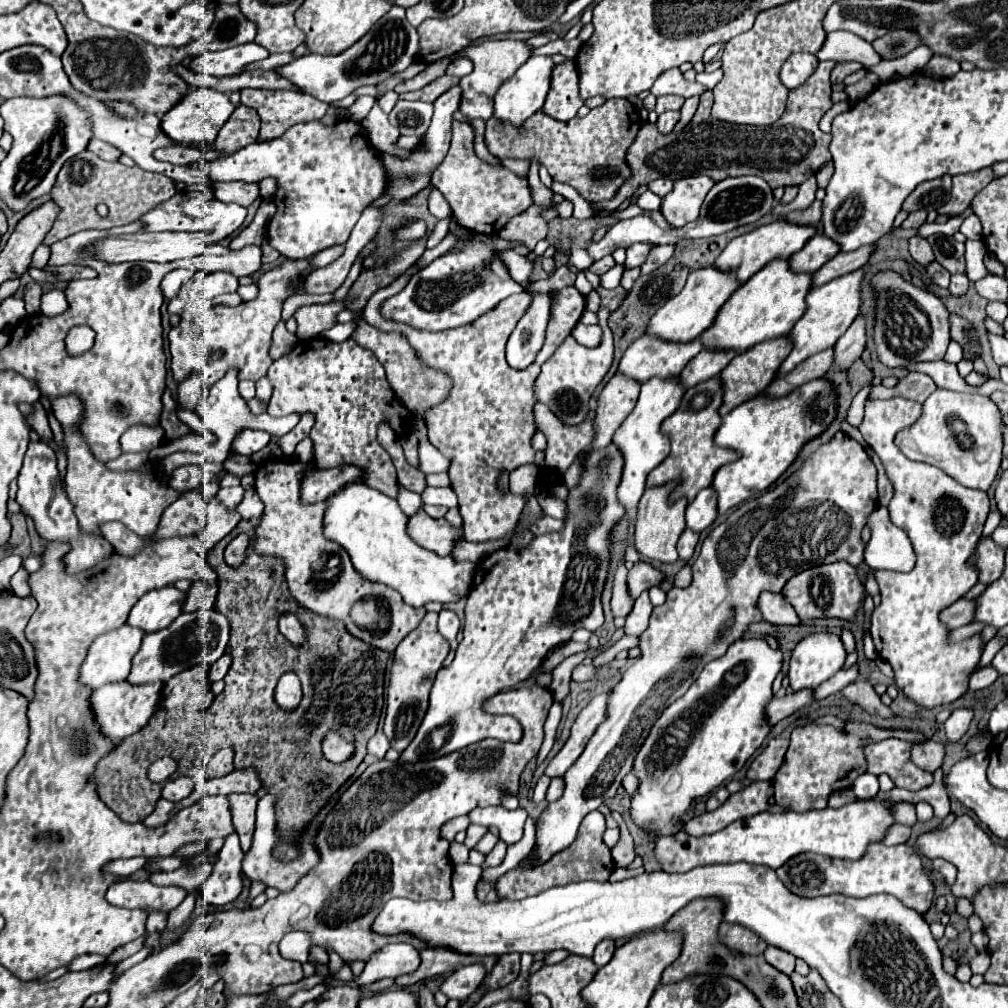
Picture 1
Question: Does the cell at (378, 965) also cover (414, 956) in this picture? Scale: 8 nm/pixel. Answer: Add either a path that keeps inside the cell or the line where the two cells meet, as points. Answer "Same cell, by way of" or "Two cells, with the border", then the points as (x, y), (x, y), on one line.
Same cell, by way of (396, 958)

